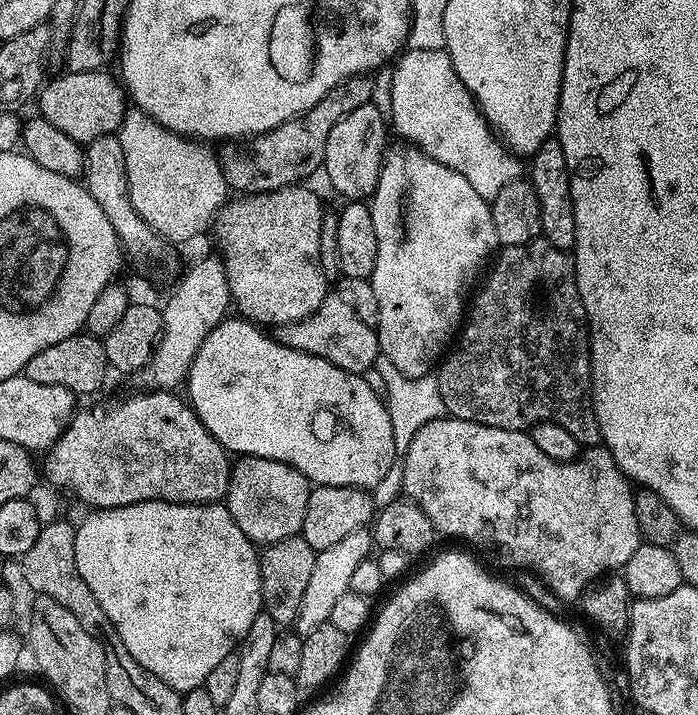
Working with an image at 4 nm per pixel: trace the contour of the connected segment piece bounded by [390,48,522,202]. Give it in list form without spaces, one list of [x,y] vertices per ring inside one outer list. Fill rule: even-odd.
[[[408,48],[401,51],[391,73],[390,124],[404,139],[401,141],[419,148],[434,158],[434,162],[442,162],[442,166],[458,170],[458,174],[474,186],[477,197],[484,202],[491,201],[506,182],[521,179],[521,161],[500,143],[496,133],[489,128],[476,99],[466,86],[462,86],[454,70],[454,62],[450,62],[445,49]]]

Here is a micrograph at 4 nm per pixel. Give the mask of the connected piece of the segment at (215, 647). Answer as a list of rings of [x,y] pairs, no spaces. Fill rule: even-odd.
[[[147,500],[146,502],[138,502],[130,506],[97,508],[89,511],[87,514],[89,516],[81,524],[77,523],[75,525],[76,541],[74,542],[74,562],[78,566],[78,574],[82,574],[82,582],[86,582],[86,586],[90,586],[90,594],[94,594],[94,598],[98,598],[98,606],[102,606],[102,610],[106,610],[106,618],[112,623],[112,631],[118,634],[118,638],[126,646],[126,650],[130,650],[130,654],[147,672],[154,674],[162,682],[166,682],[166,686],[170,686],[176,692],[183,694],[204,685],[206,682],[206,674],[210,674],[210,670],[214,670],[214,666],[218,666],[218,662],[222,662],[222,658],[233,655],[234,649],[244,639],[246,630],[250,630],[250,625],[254,623],[254,618],[261,615],[260,557],[258,555],[257,545],[253,544],[250,538],[240,535],[239,528],[235,527],[232,523],[232,515],[226,511],[225,505],[220,502],[215,504],[175,504],[174,502],[166,502],[165,500]]]

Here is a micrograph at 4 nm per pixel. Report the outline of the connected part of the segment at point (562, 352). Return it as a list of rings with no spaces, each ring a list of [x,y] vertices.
[[[543,238],[507,246],[503,251],[495,257],[496,265],[494,260],[484,289],[475,293],[476,301],[471,301],[467,309],[458,339],[435,373],[445,413],[515,432],[530,430],[536,424],[554,423],[562,426],[562,430],[570,430],[582,446],[599,445],[600,428],[592,412],[590,395],[590,333],[576,285],[576,261],[565,249],[556,248]]]

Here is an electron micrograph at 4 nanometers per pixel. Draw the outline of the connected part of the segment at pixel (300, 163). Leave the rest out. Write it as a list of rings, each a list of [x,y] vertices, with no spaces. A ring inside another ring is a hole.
[[[365,74],[362,76],[352,76],[349,80],[343,80],[341,84],[334,86],[329,90],[326,95],[318,101],[318,103],[312,107],[308,112],[304,112],[300,116],[296,116],[293,120],[287,120],[282,122],[276,128],[271,128],[269,132],[263,132],[258,134],[255,138],[249,139],[247,142],[240,142],[237,148],[228,148],[224,152],[224,158],[222,157],[222,169],[224,171],[225,182],[227,182],[229,189],[236,194],[255,194],[258,192],[273,192],[279,188],[290,188],[299,185],[307,176],[312,176],[315,172],[319,173],[324,167],[324,159],[326,158],[326,138],[330,138],[330,130],[334,130],[334,126],[338,126],[338,122],[342,118],[346,118],[346,114],[350,114],[350,110],[358,110],[358,106],[366,106],[372,102],[372,81],[373,77],[371,75]]]

